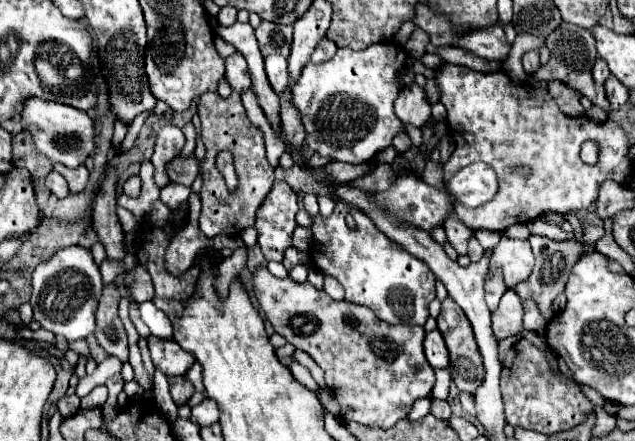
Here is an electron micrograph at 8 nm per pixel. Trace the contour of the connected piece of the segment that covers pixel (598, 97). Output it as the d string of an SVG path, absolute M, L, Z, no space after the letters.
M562 23L554 33L550 33L550 37L546 39L546 45L550 49L550 61L546 65L542 65L538 69L538 73L534 73L534 75L540 75L540 79L544 79L544 81L558 79L564 85L576 89L582 97L590 97L590 101L594 105L608 111L608 101L604 97L604 89L600 85L594 85L594 81L592 81L592 67L596 61L596 49L594 49L592 33L582 29L582 27Z

